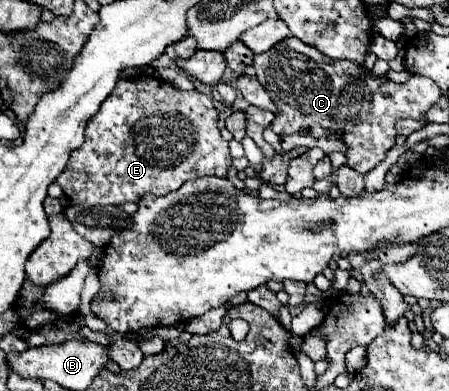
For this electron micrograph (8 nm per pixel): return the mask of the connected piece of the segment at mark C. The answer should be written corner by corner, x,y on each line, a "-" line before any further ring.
288,36
272,46
272,50
254,56
254,68
256,78
278,106
278,114
270,124
270,130
278,136
302,134
314,124
320,124
326,132
350,132
368,116
372,92
388,82
386,76
376,76
356,62
332,60
294,36

